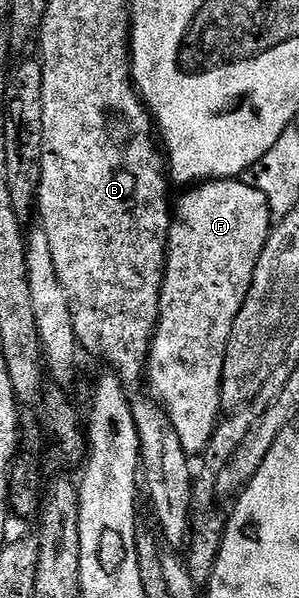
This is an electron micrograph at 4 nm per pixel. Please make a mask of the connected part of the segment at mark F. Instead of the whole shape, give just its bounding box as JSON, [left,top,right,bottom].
[146,178,274,454]

